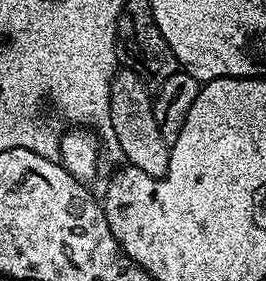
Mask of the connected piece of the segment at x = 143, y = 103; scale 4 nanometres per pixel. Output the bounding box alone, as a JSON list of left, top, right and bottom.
[111,67,171,179]

